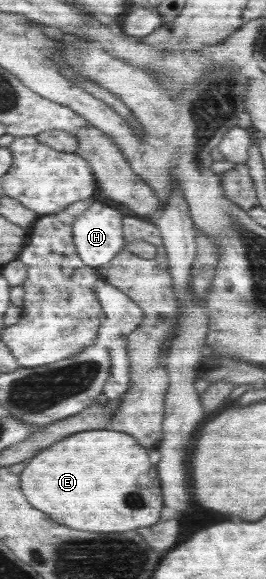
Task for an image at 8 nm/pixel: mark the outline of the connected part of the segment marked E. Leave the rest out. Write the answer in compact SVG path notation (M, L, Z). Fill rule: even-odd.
M109 428L71 434L63 440L55 441L55 444L51 443L49 448L41 450L30 459L27 468L20 474L20 487L33 508L49 514L55 522L75 530L127 533L133 528L154 526L164 515L165 506L158 468L151 464L149 450L129 434L121 434Z

